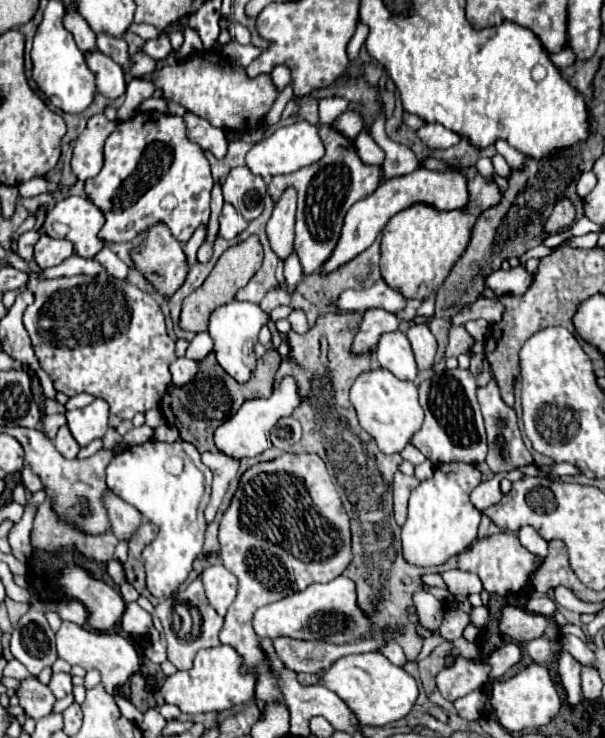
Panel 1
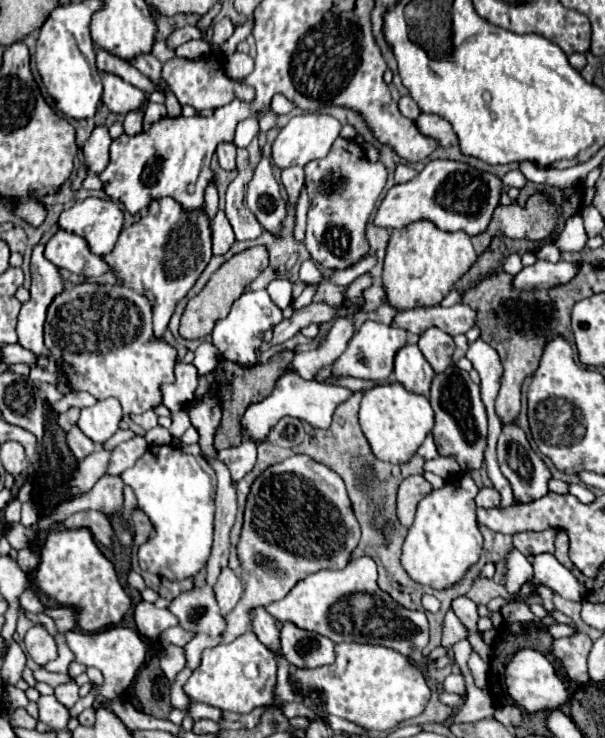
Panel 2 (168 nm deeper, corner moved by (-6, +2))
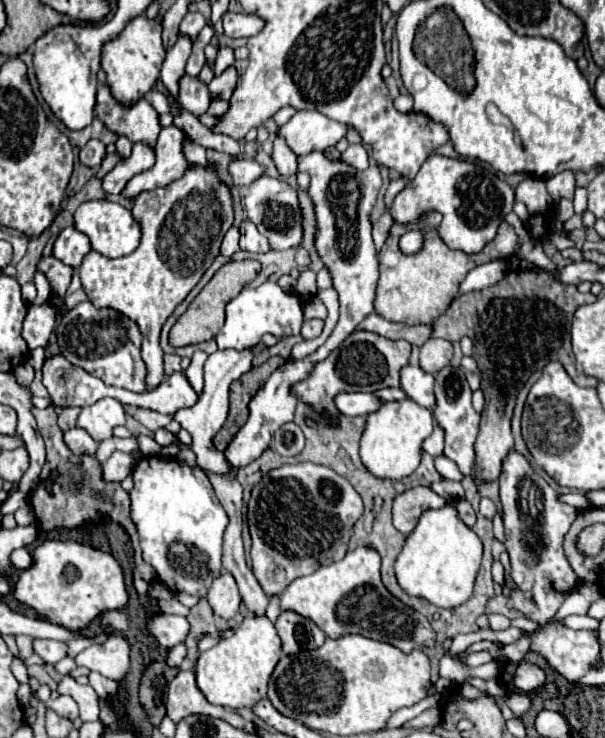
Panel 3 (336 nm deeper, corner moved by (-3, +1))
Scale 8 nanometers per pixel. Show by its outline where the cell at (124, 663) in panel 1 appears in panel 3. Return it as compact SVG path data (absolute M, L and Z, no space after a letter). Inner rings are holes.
M109 635L101 645L91 645L75 657L77 665L97 671L113 681L121 681L129 671L131 645L123 635Z

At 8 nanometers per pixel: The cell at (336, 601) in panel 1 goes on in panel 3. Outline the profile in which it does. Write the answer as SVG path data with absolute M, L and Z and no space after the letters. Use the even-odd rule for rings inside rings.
M357 547L349 551L341 561L325 565L307 577L295 579L281 595L279 605L281 611L293 609L297 615L311 619L327 637L343 637L343 635L363 635L375 641L389 643L403 653L411 653L413 649L433 647L435 631L425 615L407 607L399 599L395 599L379 577L379 553L367 547Z

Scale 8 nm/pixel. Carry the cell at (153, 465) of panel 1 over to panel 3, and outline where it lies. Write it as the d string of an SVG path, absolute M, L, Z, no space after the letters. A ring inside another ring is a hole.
M143 457L131 477L135 483L131 489L131 515L139 531L145 563L157 571L159 581L171 591L187 591L195 597L205 595L221 571L221 543L229 523L221 503L195 477L193 467L177 459ZM177 543L183 549L171 549Z

